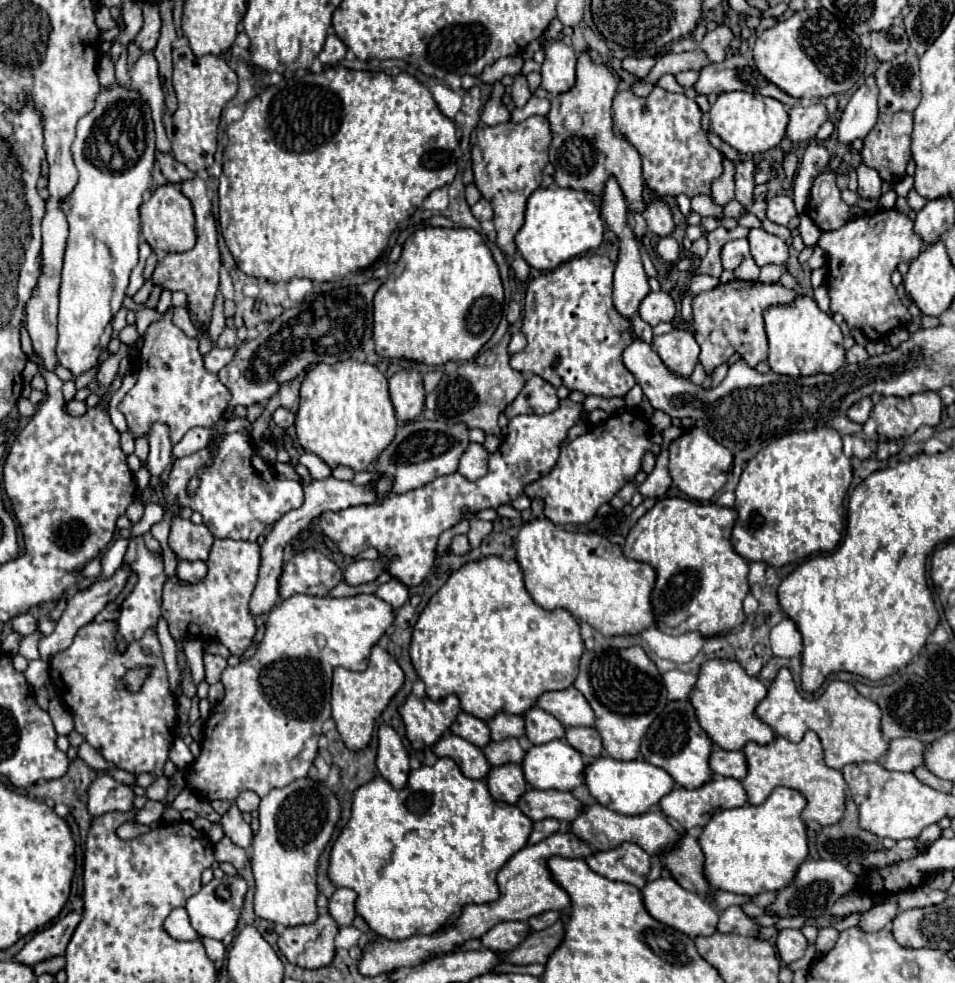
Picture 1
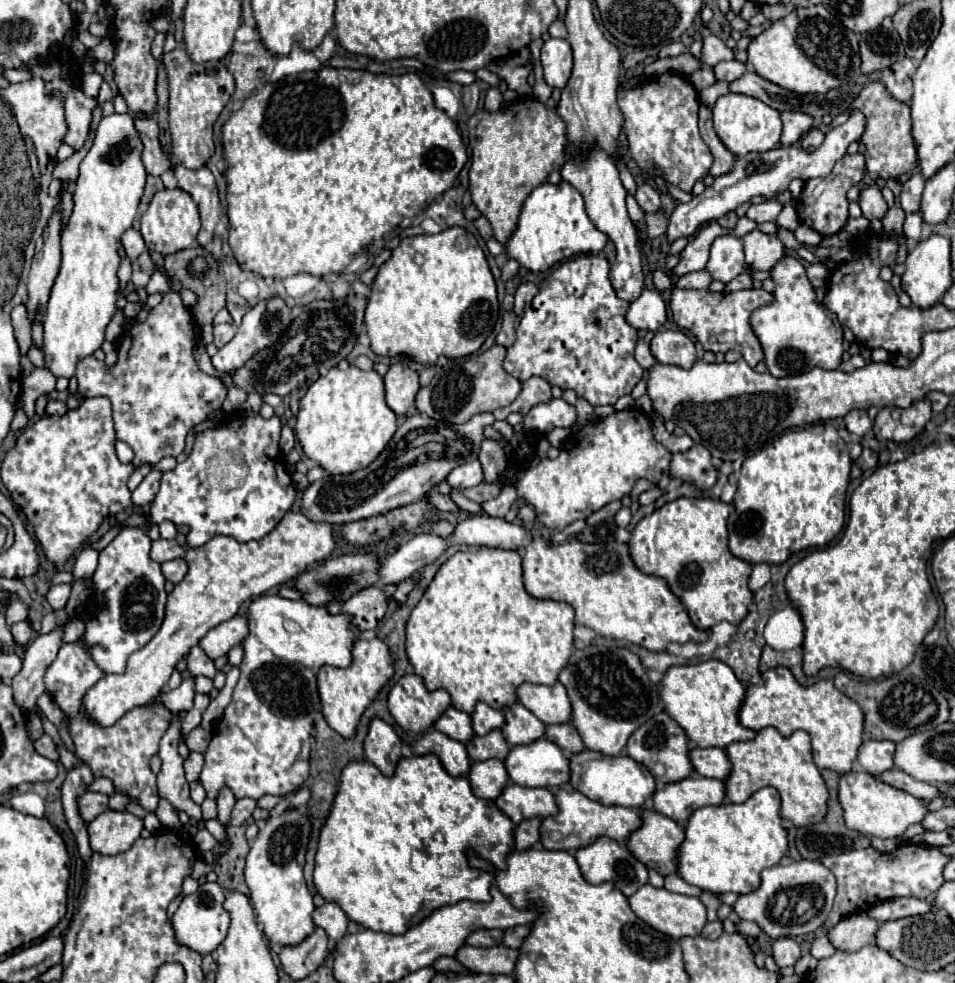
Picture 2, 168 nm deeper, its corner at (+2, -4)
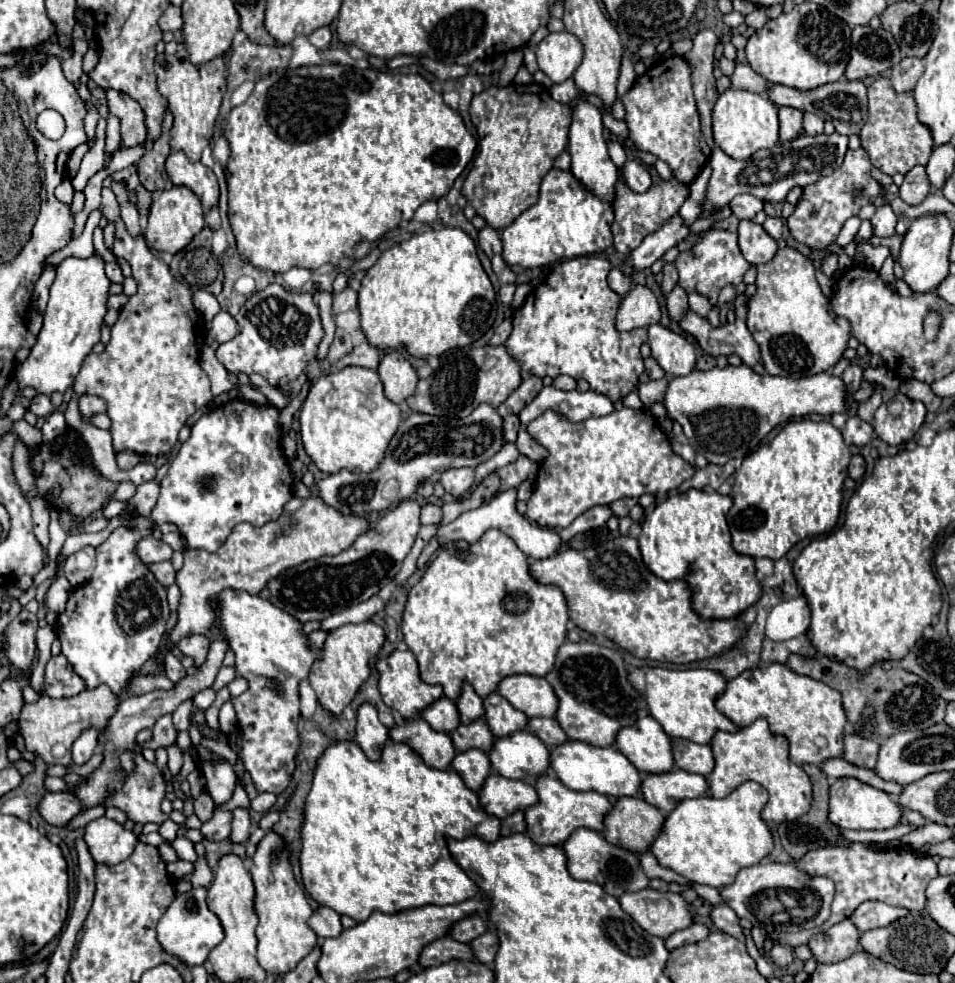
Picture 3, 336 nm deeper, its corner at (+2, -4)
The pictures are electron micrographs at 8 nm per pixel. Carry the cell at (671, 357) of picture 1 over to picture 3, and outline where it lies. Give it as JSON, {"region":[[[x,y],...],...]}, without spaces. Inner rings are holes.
{"region":[[[651,324],[647,330],[651,356],[669,376],[685,376],[695,368],[695,348],[681,334],[675,334],[661,324]]]}

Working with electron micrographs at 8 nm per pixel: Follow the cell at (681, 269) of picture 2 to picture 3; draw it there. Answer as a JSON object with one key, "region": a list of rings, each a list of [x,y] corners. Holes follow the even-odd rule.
{"region":[[[673,262],[665,264],[665,268],[663,268],[663,282],[661,282],[665,296],[673,290],[673,286],[677,284],[677,280],[679,280],[679,272],[675,270],[675,264]]]}

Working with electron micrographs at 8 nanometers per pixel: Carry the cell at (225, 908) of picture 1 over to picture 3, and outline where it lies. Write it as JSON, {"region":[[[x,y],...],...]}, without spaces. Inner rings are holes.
{"region":[[[193,888],[185,894],[177,894],[157,924],[157,940],[165,952],[181,958],[189,966],[207,960],[209,952],[223,940],[223,926],[207,906],[207,888]]]}

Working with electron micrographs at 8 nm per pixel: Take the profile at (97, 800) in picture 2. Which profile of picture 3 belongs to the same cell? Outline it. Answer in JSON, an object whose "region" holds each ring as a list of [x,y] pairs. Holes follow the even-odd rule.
{"region":[[[47,792],[39,802],[39,812],[53,826],[67,826],[79,812],[83,812],[83,804],[71,792]]]}

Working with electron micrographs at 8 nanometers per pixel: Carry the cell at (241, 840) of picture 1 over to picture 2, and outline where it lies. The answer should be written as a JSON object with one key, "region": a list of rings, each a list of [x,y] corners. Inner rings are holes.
{"region":[[[223,786],[217,794],[217,812],[219,812],[219,822],[221,824],[229,824],[229,816],[231,816],[231,810],[235,806],[235,796],[231,792],[231,788]]]}

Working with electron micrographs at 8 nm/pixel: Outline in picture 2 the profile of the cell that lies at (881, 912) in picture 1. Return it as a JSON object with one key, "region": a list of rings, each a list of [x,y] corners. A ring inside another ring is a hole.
{"region":[[[859,912],[843,918],[837,926],[833,926],[827,932],[827,938],[835,950],[857,952],[875,940],[877,928],[879,924],[873,918],[869,918],[865,912]]]}

